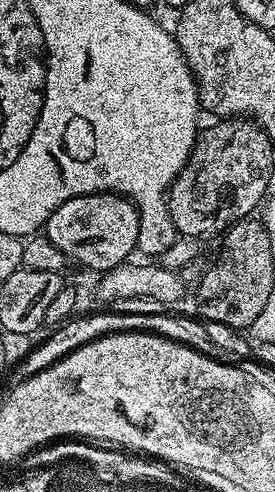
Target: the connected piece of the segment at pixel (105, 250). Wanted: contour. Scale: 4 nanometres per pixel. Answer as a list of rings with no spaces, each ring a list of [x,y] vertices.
[[[91,192],[88,196],[75,196],[62,202],[42,229],[43,235],[48,236],[69,261],[76,263],[77,260],[95,274],[106,273],[125,263],[131,257],[128,255],[138,248],[140,231],[137,205],[114,192]]]

